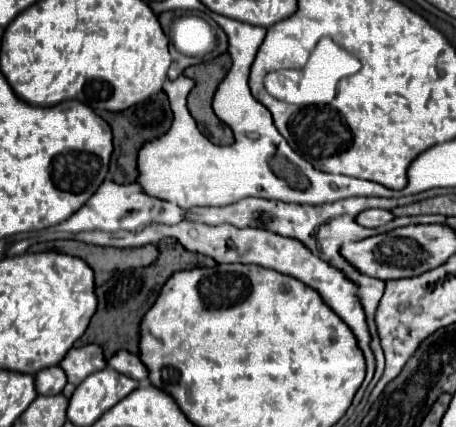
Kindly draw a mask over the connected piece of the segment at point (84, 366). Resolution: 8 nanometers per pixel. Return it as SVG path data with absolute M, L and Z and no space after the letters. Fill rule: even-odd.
M87 344L87 346L81 346L81 348L71 348L65 354L65 358L59 362L59 366L67 374L67 380L77 386L89 374L93 374L97 370L103 370L107 364L105 364L101 346Z

